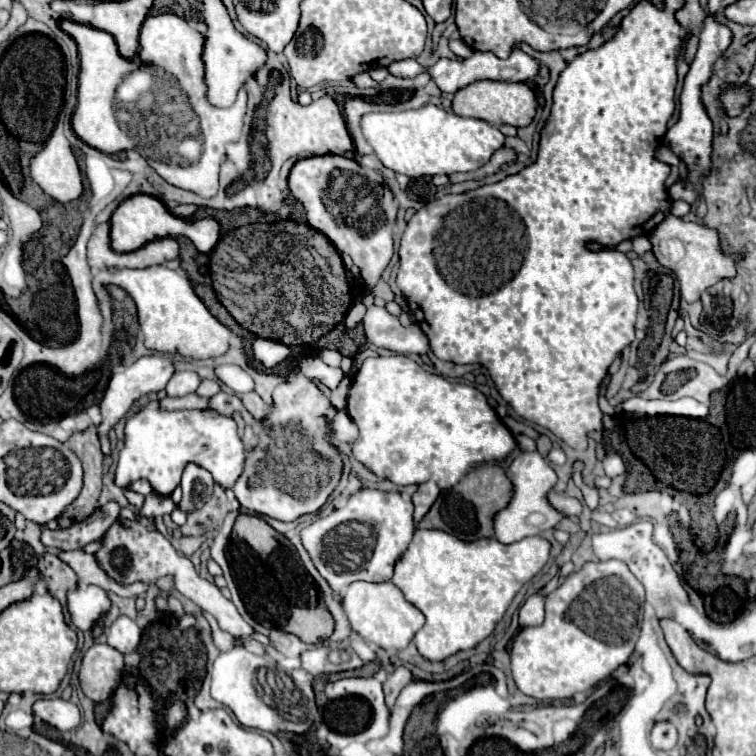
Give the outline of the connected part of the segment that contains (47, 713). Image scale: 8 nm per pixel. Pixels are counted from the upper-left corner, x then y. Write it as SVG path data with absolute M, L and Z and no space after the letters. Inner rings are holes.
M60 697L40 699L34 703L32 711L36 717L50 723L58 731L70 731L70 729L78 727L78 723L80 723L80 709L74 703L64 701Z

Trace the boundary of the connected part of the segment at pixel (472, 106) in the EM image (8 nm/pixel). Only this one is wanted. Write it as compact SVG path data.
M476 81L460 89L452 99L452 111L460 117L474 117L488 121L496 127L528 127L536 113L536 97L526 83L502 83L502 81Z

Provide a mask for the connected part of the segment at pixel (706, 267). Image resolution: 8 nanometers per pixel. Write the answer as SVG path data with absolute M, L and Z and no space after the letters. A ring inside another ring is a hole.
M668 215L650 235L652 253L658 259L658 263L666 269L670 269L678 283L682 297L688 303L694 303L700 299L700 295L716 285L720 279L730 279L736 275L736 259L726 255L720 249L720 237L716 229L710 229L700 223L686 223L674 215Z

